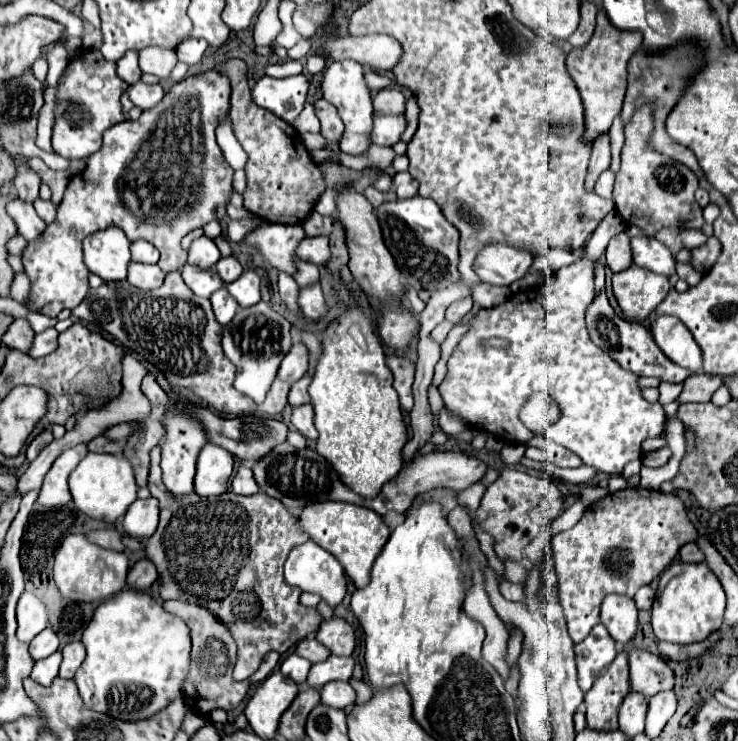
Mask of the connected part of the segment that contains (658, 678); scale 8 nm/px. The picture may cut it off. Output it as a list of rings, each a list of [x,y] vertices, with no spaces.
[[[633,650],[629,654],[629,666],[631,688],[645,698],[651,698],[663,690],[673,690],[673,670],[665,664],[663,658],[647,650]]]

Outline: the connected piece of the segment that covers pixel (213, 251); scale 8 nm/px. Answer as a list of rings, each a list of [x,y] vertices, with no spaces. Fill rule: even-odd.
[[[201,236],[197,240],[193,240],[191,248],[189,248],[189,264],[199,266],[199,268],[211,268],[215,266],[215,262],[221,258],[219,248],[215,246],[215,242],[207,236]]]

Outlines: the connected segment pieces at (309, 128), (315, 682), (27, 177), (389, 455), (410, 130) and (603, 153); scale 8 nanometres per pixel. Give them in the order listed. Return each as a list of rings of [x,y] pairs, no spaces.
[[[305,104],[305,108],[301,110],[301,114],[297,116],[297,122],[293,122],[293,126],[297,128],[297,132],[319,132],[319,120],[317,120],[311,104]]]
[[[331,654],[325,662],[319,662],[319,664],[313,664],[311,666],[311,672],[309,672],[309,678],[307,678],[305,684],[309,688],[319,690],[327,682],[333,682],[333,680],[349,680],[351,674],[353,674],[353,666],[355,666],[355,660],[353,658]]]
[[[15,156],[15,162],[17,162],[17,174],[13,176],[13,186],[23,200],[35,202],[39,198],[41,180],[37,178],[37,174],[33,174],[33,170],[29,170],[25,156]]]
[[[355,308],[349,310],[349,312],[343,312],[341,318],[339,318],[339,322],[333,322],[333,324],[327,328],[327,338],[323,340],[323,356],[321,356],[319,362],[317,362],[317,372],[315,372],[313,382],[311,382],[311,386],[309,386],[309,396],[311,396],[311,404],[313,404],[313,408],[315,408],[315,426],[317,426],[317,432],[319,432],[319,438],[317,438],[317,452],[337,470],[339,478],[343,478],[343,484],[345,484],[347,488],[351,488],[353,492],[357,492],[357,494],[363,496],[363,498],[369,498],[369,500],[375,498],[375,496],[381,492],[383,484],[389,482],[389,480],[393,480],[393,478],[399,474],[399,470],[403,468],[403,456],[401,456],[401,452],[403,452],[403,446],[405,446],[405,442],[407,442],[407,428],[405,428],[403,414],[401,414],[401,408],[399,408],[397,392],[395,392],[395,388],[393,388],[393,374],[391,374],[391,370],[387,368],[387,364],[385,364],[385,350],[383,350],[379,338],[375,336],[369,318],[367,318],[363,312],[359,312],[359,310],[355,310]]]
[[[403,90],[403,92],[405,92],[405,98],[407,98],[407,102],[405,102],[405,112],[403,112],[405,122],[407,122],[407,128],[405,128],[403,136],[401,136],[401,140],[403,140],[403,142],[409,142],[409,140],[413,138],[413,134],[415,134],[415,130],[417,130],[419,106],[417,106],[417,102],[415,102],[415,96],[413,96],[409,90]]]
[[[601,134],[597,142],[593,144],[593,156],[589,162],[589,176],[587,176],[587,186],[593,188],[595,180],[603,170],[607,170],[611,164],[611,144],[609,144],[609,134]]]

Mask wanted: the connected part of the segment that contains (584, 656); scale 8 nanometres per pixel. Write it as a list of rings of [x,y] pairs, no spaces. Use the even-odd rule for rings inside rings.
[[[597,624],[583,642],[575,644],[573,652],[575,652],[575,660],[577,660],[579,686],[583,692],[587,692],[593,686],[593,682],[601,674],[601,670],[605,666],[609,666],[613,662],[613,658],[617,656],[615,640],[611,638],[611,634],[607,632],[607,628],[603,624]]]

